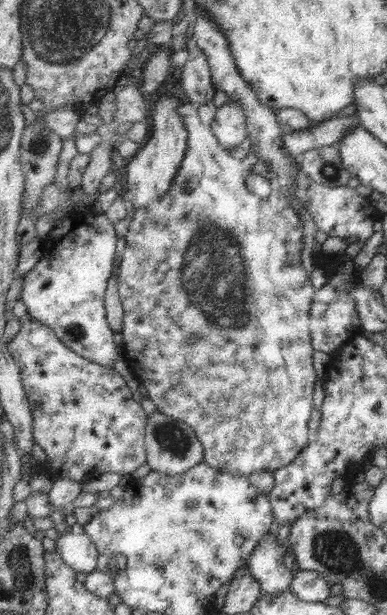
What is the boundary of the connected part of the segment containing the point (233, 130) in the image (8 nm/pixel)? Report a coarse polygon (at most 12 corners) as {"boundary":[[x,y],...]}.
{"boundary":[[230,97],[210,128],[229,150],[249,137],[245,111]]}

